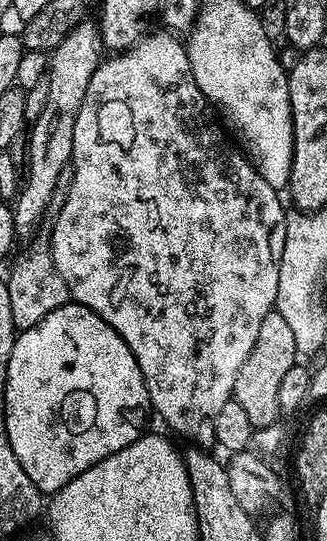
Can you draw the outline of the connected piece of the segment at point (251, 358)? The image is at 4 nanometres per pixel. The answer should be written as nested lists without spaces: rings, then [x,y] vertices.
[[[270,310],[268,316],[264,316],[264,321],[260,324],[260,332],[256,335],[256,344],[252,344],[252,352],[248,352],[248,360],[244,360],[240,372],[236,372],[236,384],[232,400],[244,408],[248,415],[248,420],[254,425],[255,431],[263,430],[266,426],[273,426],[279,421],[282,409],[280,408],[280,383],[288,373],[288,368],[292,368],[299,361],[300,355],[296,348],[296,336],[292,336],[292,327],[284,321],[284,316],[280,316],[278,310]]]

